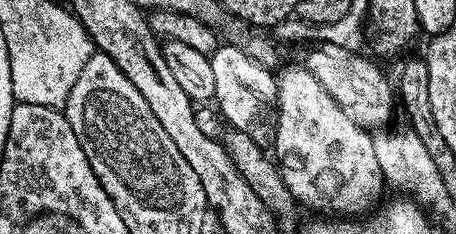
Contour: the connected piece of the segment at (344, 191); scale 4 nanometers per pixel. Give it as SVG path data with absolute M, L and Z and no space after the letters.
M306 66L284 67L277 76L278 128L272 155L295 204L303 203L314 211L335 211L338 217L373 212L383 202L382 190L388 187L376 158L373 134L344 113Z

